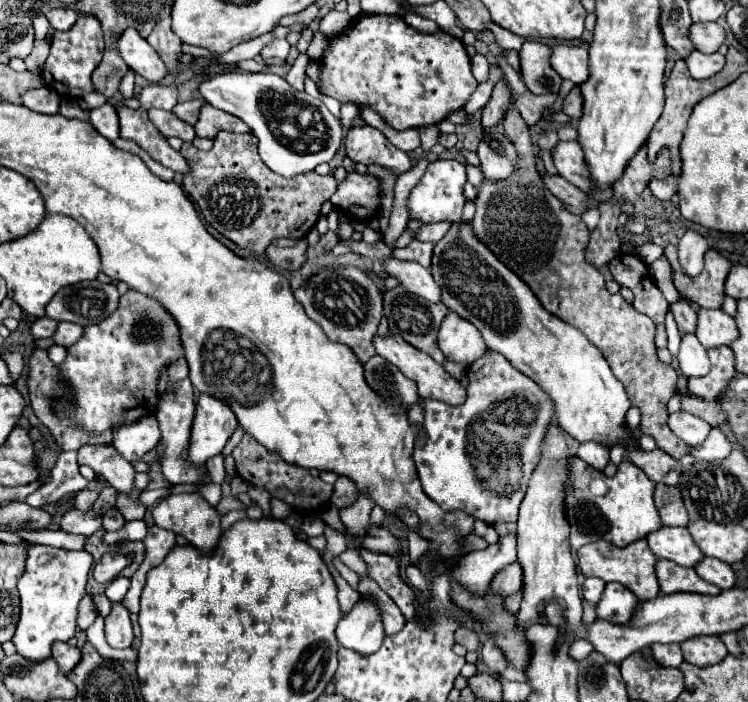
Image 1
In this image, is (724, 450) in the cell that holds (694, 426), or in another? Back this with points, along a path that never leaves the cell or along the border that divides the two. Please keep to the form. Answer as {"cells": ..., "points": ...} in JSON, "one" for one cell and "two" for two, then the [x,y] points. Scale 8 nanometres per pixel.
{"cells":"two","points":[[689,446],[696,446],[700,443],[703,443],[713,428]]}

